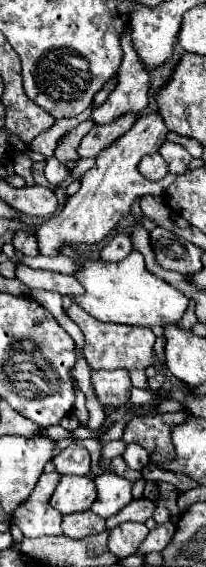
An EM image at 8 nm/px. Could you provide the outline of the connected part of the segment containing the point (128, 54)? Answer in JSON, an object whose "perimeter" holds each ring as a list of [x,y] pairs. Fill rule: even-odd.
{"perimeter":[[[127,27],[123,37],[123,63],[117,74],[117,87],[111,91],[109,99],[91,113],[95,125],[115,121],[125,113],[141,113],[149,105],[151,81],[147,71],[137,61],[137,53],[131,47],[131,29]]]}

